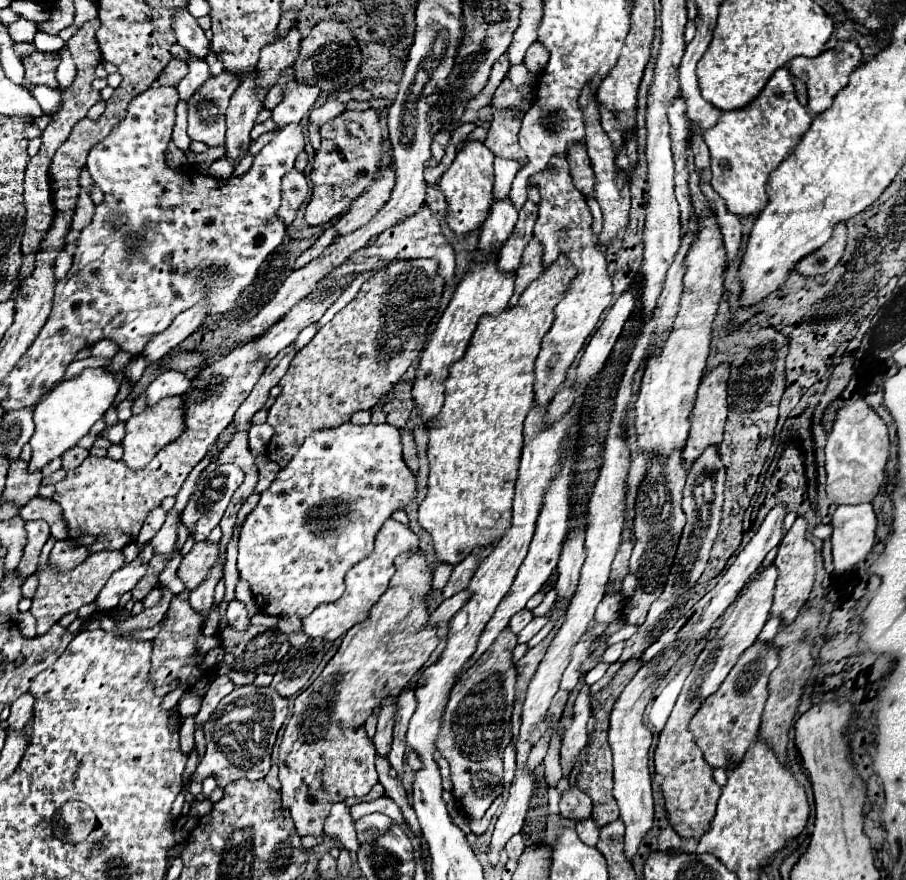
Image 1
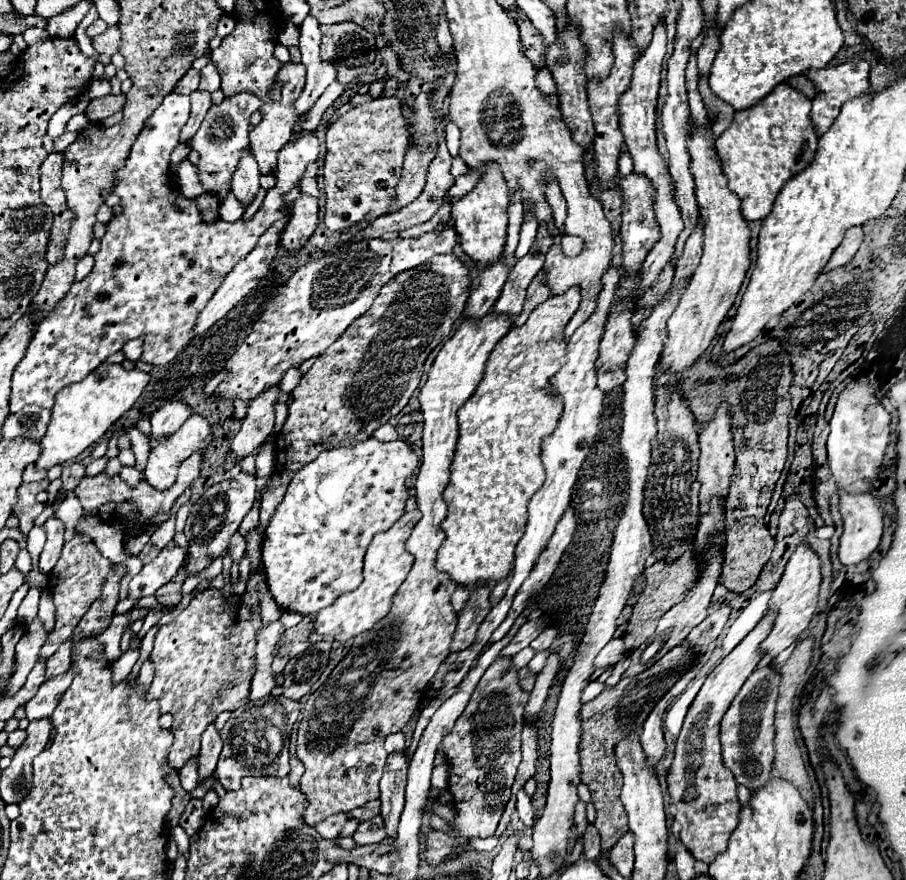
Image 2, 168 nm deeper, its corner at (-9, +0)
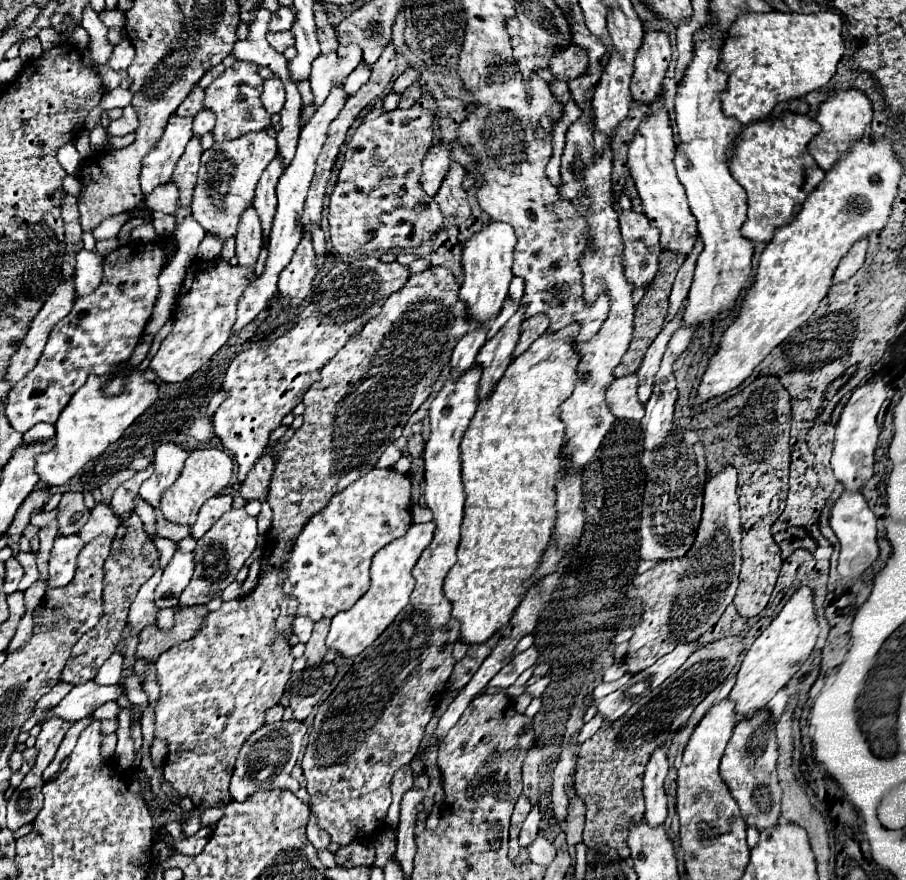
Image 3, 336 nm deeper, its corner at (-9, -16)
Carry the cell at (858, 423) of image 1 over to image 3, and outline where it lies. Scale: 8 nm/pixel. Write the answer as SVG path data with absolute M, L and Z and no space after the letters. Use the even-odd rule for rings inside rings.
M887 378L883 380L865 380L861 386L855 388L849 402L845 404L835 432L835 444L833 444L833 456L831 456L831 468L835 472L837 482L843 484L847 492L859 492L869 478L875 474L875 448L879 442L879 426L877 426L877 412L881 404L885 402L885 388Z

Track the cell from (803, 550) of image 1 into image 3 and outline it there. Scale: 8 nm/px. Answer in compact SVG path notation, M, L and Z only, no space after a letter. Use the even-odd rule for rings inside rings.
M799 586L787 600L787 604L781 608L781 612L763 630L763 634L753 642L751 650L741 662L737 682L729 694L729 698L735 702L737 714L751 716L755 710L765 708L767 702L775 696L775 692L789 682L789 678L801 668L801 664L815 648L819 636L819 622L815 618L813 600L813 590L809 586Z

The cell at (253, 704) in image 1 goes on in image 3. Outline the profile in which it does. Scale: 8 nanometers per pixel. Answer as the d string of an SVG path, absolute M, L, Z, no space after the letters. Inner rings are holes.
M281 720L281 722L273 722L273 724L263 724L263 728L255 730L245 742L243 748L239 748L237 754L237 762L235 762L235 770L229 782L229 794L233 800L243 802L249 794L257 792L257 790L291 790L295 796L301 790L299 782L291 778L291 770L297 762L299 750L301 750L301 742L303 736L307 732L305 722L297 722L297 720Z

